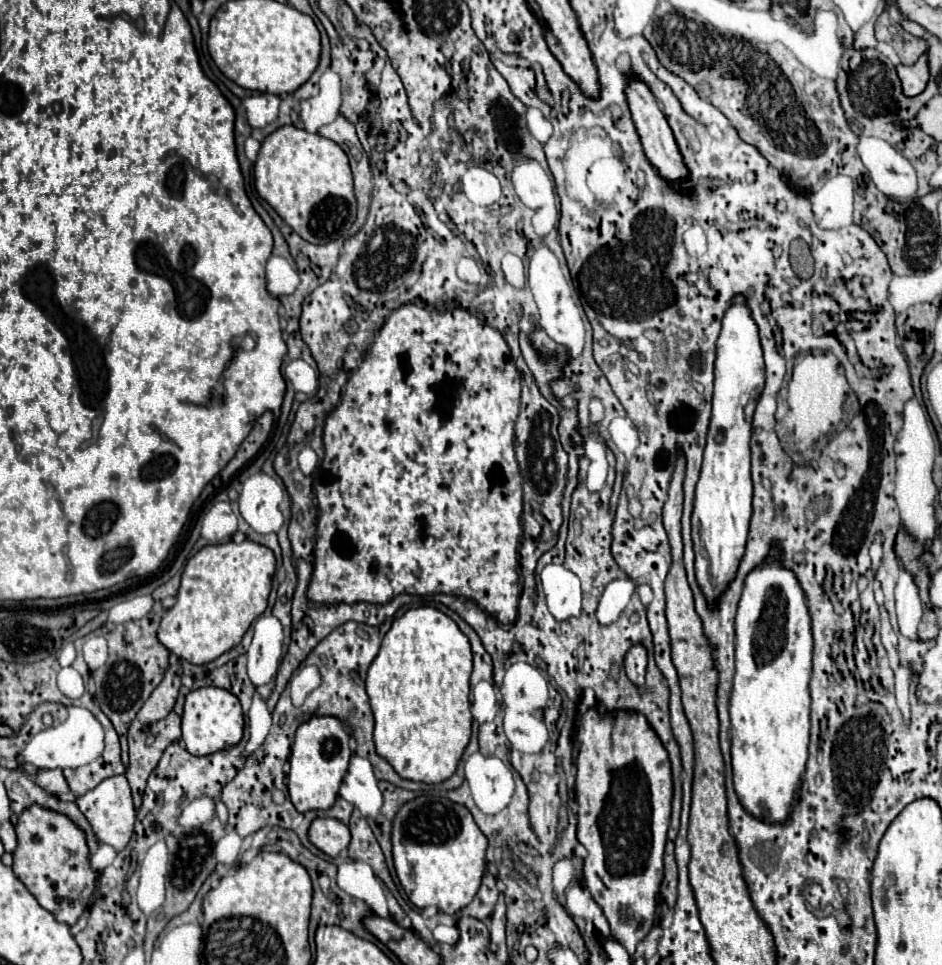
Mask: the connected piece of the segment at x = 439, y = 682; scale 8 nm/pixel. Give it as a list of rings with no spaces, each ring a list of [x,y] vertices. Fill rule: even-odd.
[[[436,607],[408,609],[392,623],[388,633],[384,635],[382,647],[368,669],[366,691],[376,719],[376,751],[396,769],[402,779],[442,783],[456,771],[472,733],[470,673],[472,651],[468,637],[448,615],[444,615]]]

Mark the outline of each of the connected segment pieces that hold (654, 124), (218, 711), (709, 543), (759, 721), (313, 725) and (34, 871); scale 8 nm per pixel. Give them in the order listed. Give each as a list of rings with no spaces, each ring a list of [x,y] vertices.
[[[628,75],[628,81],[626,81],[626,101],[628,101],[628,107],[630,107],[630,113],[632,113],[632,121],[636,125],[636,131],[642,139],[642,145],[644,145],[644,153],[646,157],[650,159],[650,163],[658,169],[658,173],[668,179],[676,189],[680,189],[680,183],[688,177],[688,169],[686,165],[682,163],[682,155],[678,151],[678,145],[676,145],[676,139],[672,135],[672,129],[670,125],[666,123],[666,117],[664,113],[660,111],[660,107],[656,105],[656,99],[652,95],[652,91],[646,87],[644,81],[636,79],[634,75]]]
[[[202,687],[186,695],[182,713],[182,739],[192,755],[212,755],[216,751],[240,743],[244,731],[244,715],[240,701],[234,693],[220,687]]]
[[[736,295],[724,313],[722,331],[716,341],[712,417],[692,511],[696,579],[708,601],[718,599],[718,595],[722,595],[722,591],[730,585],[746,545],[752,515],[750,431],[756,403],[764,391],[764,379],[766,371],[758,325],[752,319],[746,297]]]
[[[772,541],[768,557],[746,575],[742,597],[738,601],[736,675],[730,695],[734,789],[746,811],[770,823],[786,819],[786,815],[790,815],[790,807],[798,799],[798,787],[808,759],[810,673],[812,673],[812,627],[806,595],[796,575],[782,565],[780,543]]]
[[[312,717],[296,731],[288,773],[288,791],[298,811],[330,809],[338,797],[338,789],[348,771],[350,735],[338,717]]]
[[[32,805],[22,811],[14,829],[18,839],[18,845],[12,853],[14,875],[26,885],[26,889],[44,909],[54,913],[58,921],[74,925],[96,901],[100,879],[100,873],[90,867],[86,833],[70,817],[40,805]]]

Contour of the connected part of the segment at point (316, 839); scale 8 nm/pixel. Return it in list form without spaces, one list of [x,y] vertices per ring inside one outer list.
[[[330,817],[314,819],[308,835],[310,835],[310,841],[330,857],[338,857],[350,843],[348,827],[342,821],[330,819]]]

